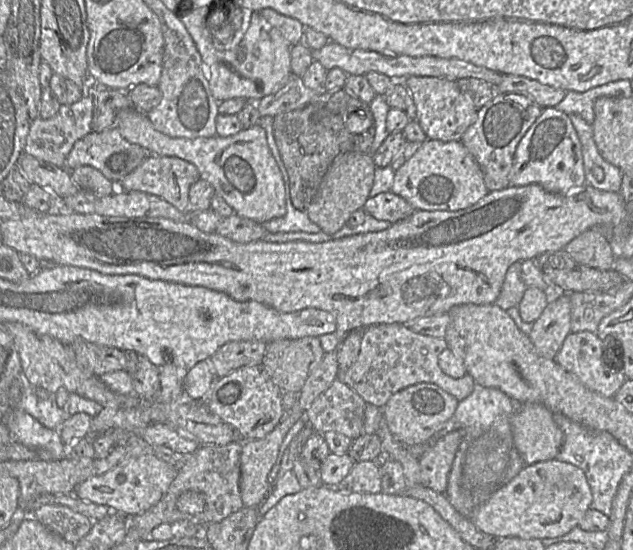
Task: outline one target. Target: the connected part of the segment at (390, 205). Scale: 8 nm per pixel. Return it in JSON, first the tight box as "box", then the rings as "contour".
{"box":[364,190,416,224],"contour":[[[391,190],[368,198],[364,210],[377,220],[389,221],[392,224],[409,217],[416,211],[407,200]]]}

